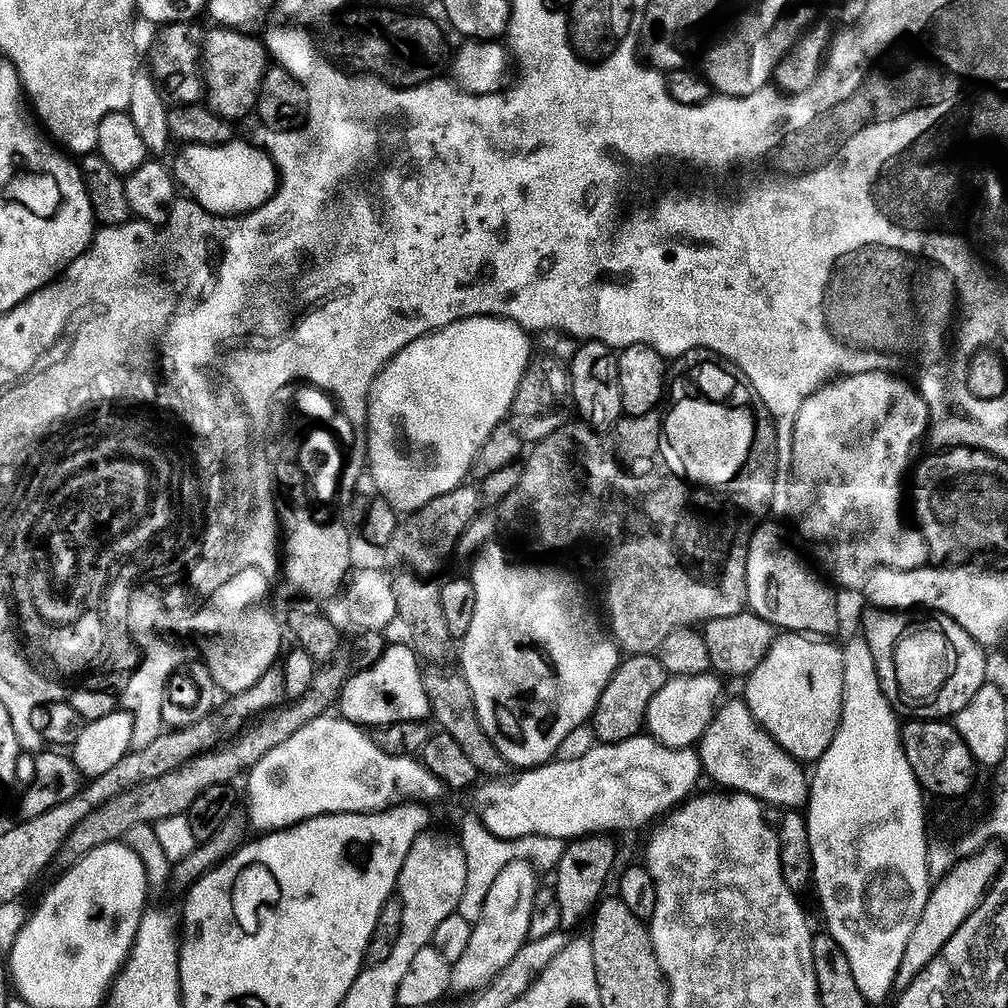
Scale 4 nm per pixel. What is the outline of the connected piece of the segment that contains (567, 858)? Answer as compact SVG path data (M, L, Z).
M589 834L575 837L565 843L562 858L558 858L554 875L554 887L558 898L558 910L562 914L561 929L569 930L575 924L585 923L586 917L593 911L594 905L605 893L604 883L608 875L617 867L616 844L608 834Z

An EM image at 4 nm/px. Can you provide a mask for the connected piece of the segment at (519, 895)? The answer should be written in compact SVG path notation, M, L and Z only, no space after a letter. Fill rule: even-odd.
M515 860L502 866L498 878L494 878L490 890L486 890L486 902L480 913L471 921L470 942L457 960L451 961L449 989L456 994L471 994L485 988L496 975L522 950L530 930L530 909L534 907L534 894L538 887L537 869L526 860Z

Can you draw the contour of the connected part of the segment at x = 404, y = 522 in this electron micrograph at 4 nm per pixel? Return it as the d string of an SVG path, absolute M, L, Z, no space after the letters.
M463 484L454 490L446 491L421 508L411 509L401 519L398 530L394 530L394 538L390 545L392 556L401 560L401 565L407 566L418 573L428 576L435 575L457 549L459 538L472 524L473 518L481 513L481 491L471 484Z

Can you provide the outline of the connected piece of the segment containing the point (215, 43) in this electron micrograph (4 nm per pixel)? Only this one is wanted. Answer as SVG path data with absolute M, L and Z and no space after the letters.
M214 26L205 33L202 71L206 103L220 116L237 118L251 113L262 86L262 78L270 67L269 49L255 35L238 32L235 28Z

